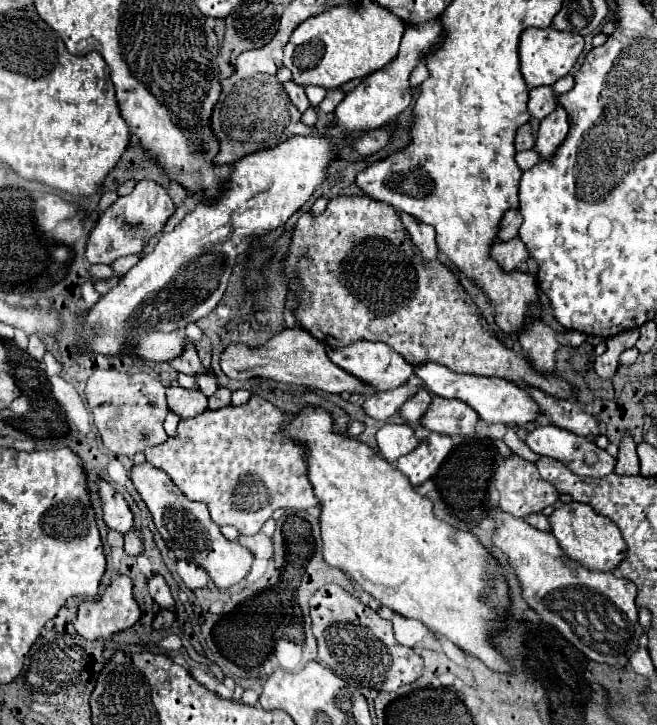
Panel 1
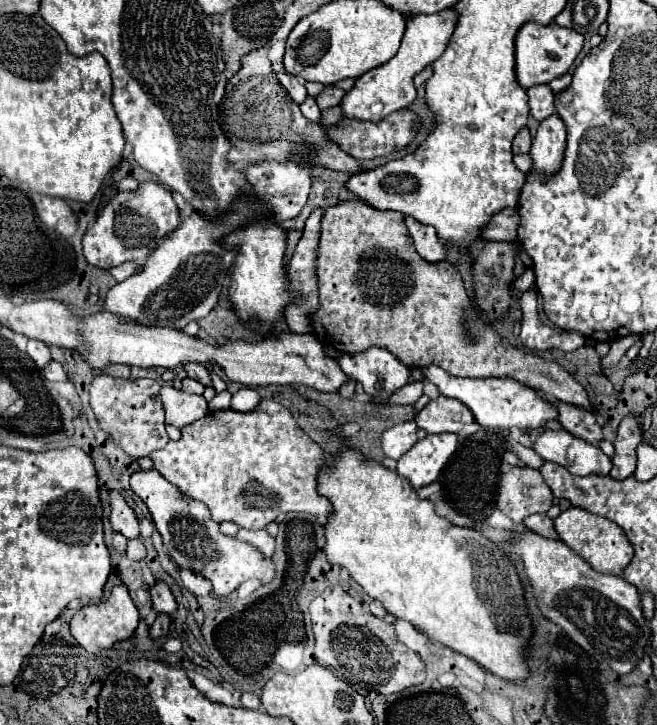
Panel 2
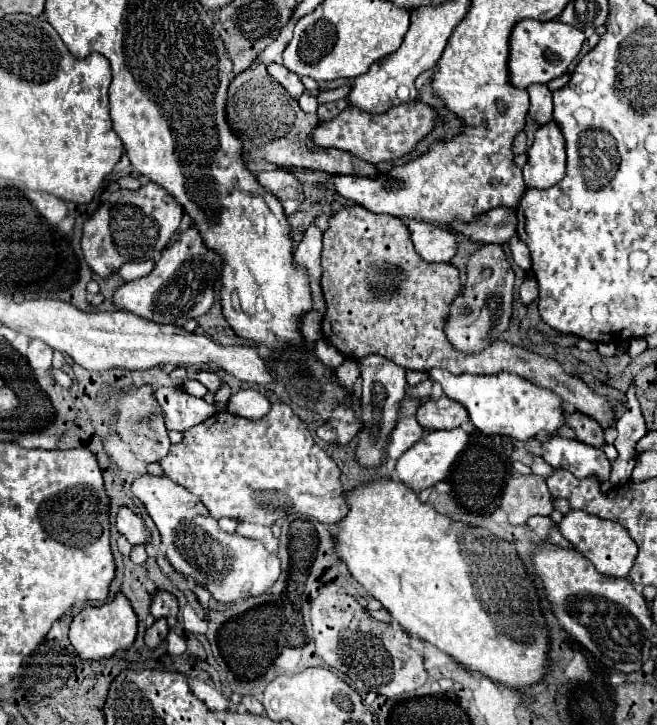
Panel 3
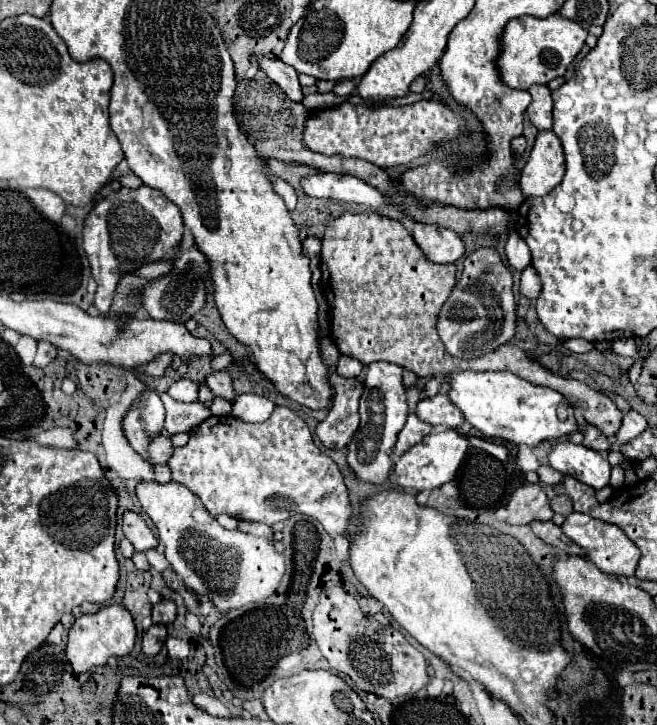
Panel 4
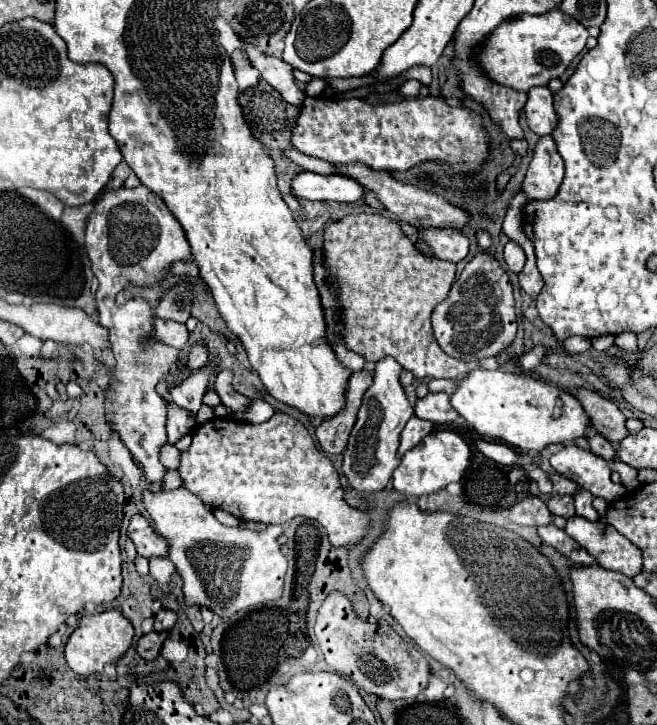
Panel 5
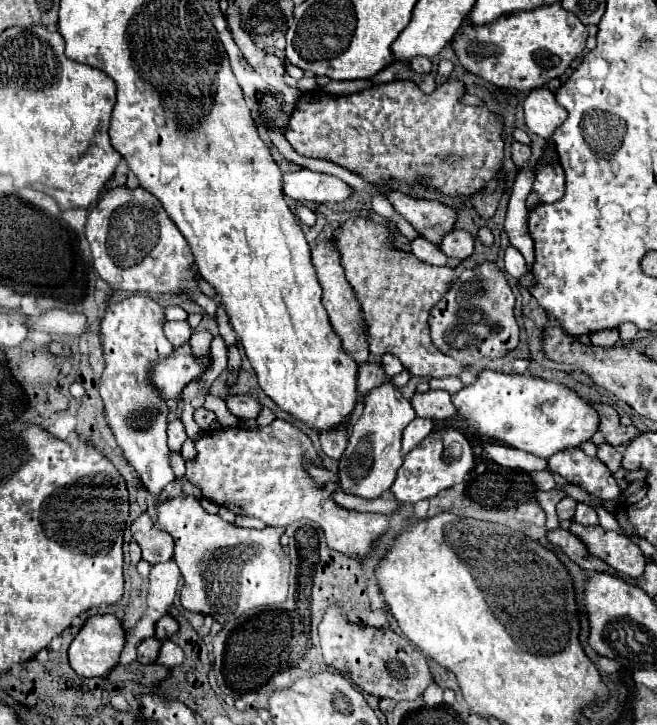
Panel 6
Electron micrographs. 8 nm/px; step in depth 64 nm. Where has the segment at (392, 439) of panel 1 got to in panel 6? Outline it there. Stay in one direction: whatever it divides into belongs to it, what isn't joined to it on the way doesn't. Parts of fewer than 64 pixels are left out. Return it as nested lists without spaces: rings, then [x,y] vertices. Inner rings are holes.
[[[414,418],[402,436],[402,454],[408,454],[412,448],[416,448],[434,428],[434,422],[430,418]]]

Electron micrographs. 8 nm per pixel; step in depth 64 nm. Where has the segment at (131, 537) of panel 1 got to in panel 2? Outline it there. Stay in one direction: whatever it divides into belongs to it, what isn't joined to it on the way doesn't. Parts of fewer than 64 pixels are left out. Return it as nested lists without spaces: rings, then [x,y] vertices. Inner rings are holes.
[[[136,538],[136,540],[130,540],[130,542],[128,542],[126,556],[128,556],[130,560],[142,560],[142,558],[146,558],[146,548],[144,548],[144,544],[142,544],[142,540],[140,540],[140,538]]]

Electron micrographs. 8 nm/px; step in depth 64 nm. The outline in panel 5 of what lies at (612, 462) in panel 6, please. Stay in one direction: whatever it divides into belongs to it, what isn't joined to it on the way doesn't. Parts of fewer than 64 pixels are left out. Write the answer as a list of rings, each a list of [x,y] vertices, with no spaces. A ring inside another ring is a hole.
[[[600,434],[588,438],[588,442],[590,442],[592,452],[594,452],[596,456],[600,456],[600,458],[604,458],[604,460],[608,460],[608,462],[616,460],[616,450],[614,450],[614,446],[612,446],[606,438],[602,438]]]

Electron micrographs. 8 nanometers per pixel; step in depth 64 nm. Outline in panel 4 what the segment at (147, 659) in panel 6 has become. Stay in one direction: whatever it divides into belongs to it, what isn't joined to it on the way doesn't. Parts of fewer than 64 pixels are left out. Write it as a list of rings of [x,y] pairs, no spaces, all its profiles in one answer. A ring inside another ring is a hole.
[[[162,624],[152,626],[142,636],[142,652],[146,656],[156,656],[160,652],[160,648],[164,646],[164,640],[166,640],[166,626],[162,626]]]

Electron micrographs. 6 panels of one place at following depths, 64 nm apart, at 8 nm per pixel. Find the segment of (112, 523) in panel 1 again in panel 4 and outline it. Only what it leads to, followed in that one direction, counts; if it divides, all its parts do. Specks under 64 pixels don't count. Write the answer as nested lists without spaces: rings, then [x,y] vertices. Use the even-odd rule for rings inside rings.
[[[134,512],[124,514],[124,536],[134,544],[136,552],[146,552],[150,548],[158,548],[160,542],[154,536],[154,532],[148,528],[148,524]]]

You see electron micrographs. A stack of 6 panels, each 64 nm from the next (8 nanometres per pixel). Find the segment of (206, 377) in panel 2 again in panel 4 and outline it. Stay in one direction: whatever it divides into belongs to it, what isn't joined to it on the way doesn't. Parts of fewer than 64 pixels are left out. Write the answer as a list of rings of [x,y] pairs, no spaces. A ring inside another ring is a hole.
[[[228,370],[210,374],[210,376],[206,378],[206,384],[210,386],[210,390],[212,390],[216,396],[228,400],[230,404],[236,400],[236,392],[234,392],[234,388],[232,388],[232,378],[230,378],[230,372],[228,372]]]

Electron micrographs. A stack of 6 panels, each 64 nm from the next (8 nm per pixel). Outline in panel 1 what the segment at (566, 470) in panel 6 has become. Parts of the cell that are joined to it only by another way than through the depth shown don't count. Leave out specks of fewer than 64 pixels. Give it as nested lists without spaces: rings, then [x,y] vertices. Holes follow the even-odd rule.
[[[536,426],[532,432],[526,436],[526,444],[540,456],[550,456],[562,464],[568,464],[570,470],[576,476],[592,476],[592,478],[604,478],[610,472],[614,472],[616,458],[612,458],[606,450],[598,448],[592,440],[584,436],[576,436],[574,432],[562,430],[558,426]]]

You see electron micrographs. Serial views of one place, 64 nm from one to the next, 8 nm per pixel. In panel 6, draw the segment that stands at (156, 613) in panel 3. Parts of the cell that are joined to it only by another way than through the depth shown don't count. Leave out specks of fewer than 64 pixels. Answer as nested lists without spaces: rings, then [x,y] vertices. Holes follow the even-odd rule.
[[[164,616],[158,624],[156,624],[156,636],[160,640],[168,640],[170,636],[174,636],[178,632],[178,622],[172,616]]]

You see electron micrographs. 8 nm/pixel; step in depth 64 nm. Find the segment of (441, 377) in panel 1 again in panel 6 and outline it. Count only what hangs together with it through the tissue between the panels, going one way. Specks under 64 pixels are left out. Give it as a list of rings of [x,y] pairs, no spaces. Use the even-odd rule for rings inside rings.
[[[484,370],[474,384],[452,396],[456,410],[476,428],[480,436],[494,438],[510,448],[550,458],[556,452],[578,448],[598,430],[600,416],[570,388],[524,374],[502,374]]]

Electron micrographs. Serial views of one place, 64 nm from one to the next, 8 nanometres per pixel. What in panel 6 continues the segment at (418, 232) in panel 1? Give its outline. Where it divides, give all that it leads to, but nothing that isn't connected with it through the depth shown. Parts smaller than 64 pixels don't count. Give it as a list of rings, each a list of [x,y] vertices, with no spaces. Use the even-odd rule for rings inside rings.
[[[452,230],[444,236],[442,244],[440,244],[440,250],[446,254],[446,256],[454,256],[454,258],[468,258],[472,256],[474,252],[474,238],[470,232],[464,232],[464,230]]]

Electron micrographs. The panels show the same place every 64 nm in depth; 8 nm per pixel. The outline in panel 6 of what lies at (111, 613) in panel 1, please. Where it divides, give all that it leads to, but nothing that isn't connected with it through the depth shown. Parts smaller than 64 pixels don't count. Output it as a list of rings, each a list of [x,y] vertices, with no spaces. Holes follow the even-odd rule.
[[[114,614],[88,618],[88,622],[84,624],[84,628],[78,632],[78,636],[68,648],[68,660],[70,660],[72,670],[84,678],[106,676],[118,666],[118,656],[124,648],[124,638],[126,638],[126,632]]]

